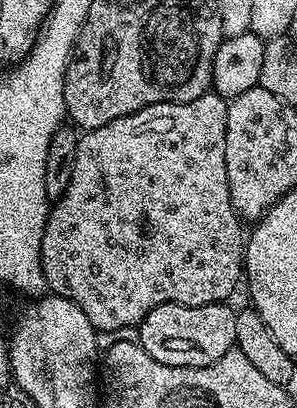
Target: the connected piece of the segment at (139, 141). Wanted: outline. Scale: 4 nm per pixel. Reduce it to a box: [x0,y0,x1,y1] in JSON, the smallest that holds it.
[42,90,244,333]

